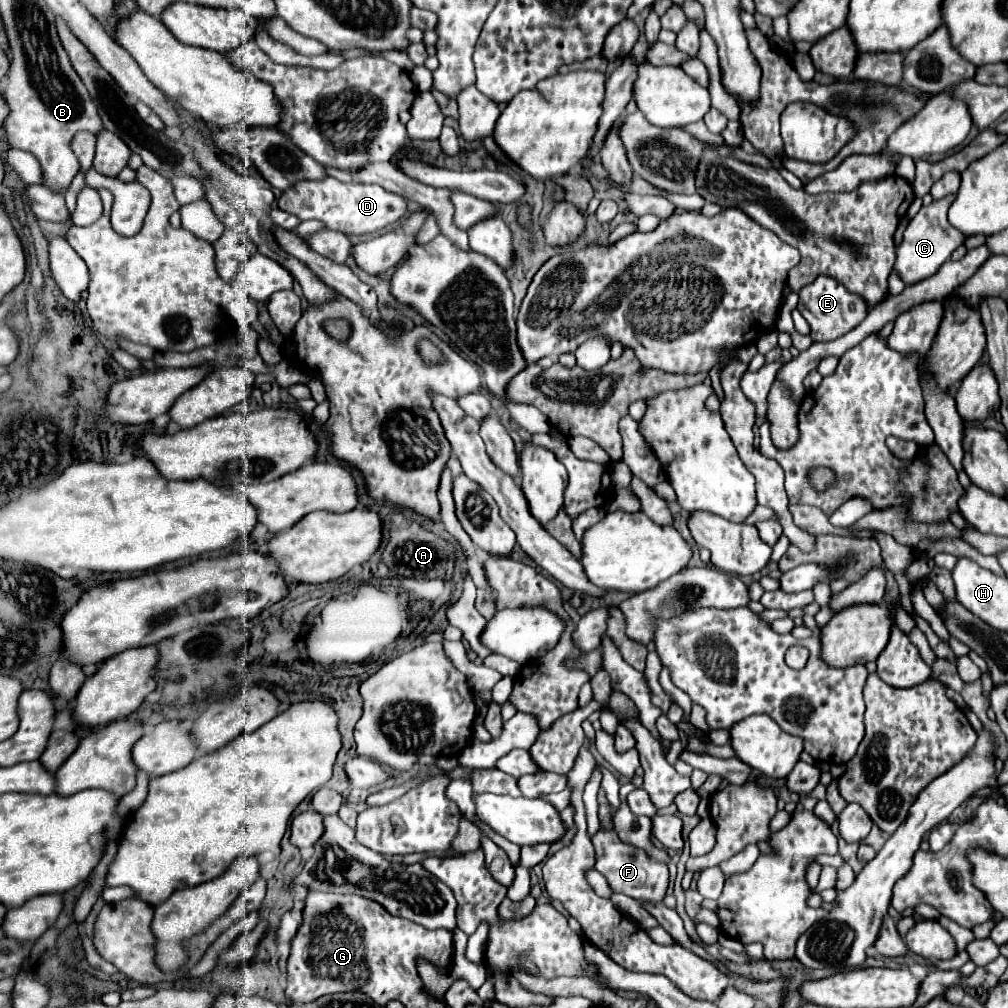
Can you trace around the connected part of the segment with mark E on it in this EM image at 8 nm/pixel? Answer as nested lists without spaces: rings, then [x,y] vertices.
[[[819,275],[813,283],[803,287],[803,291],[799,291],[797,309],[811,325],[813,341],[833,341],[845,333],[849,333],[851,329],[855,329],[867,317],[867,303],[863,303],[863,299],[859,299],[857,295],[847,293],[841,283],[837,283],[835,279],[831,279],[827,275]]]

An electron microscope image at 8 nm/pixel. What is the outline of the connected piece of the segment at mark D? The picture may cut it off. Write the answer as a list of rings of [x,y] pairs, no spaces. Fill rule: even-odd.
[[[333,177],[323,183],[307,183],[307,187],[295,187],[295,191],[283,191],[277,201],[279,209],[297,215],[299,219],[319,219],[327,229],[341,231],[345,235],[365,235],[387,225],[397,223],[405,217],[407,207],[401,195],[389,193],[379,185],[361,185],[361,183],[341,183]]]

